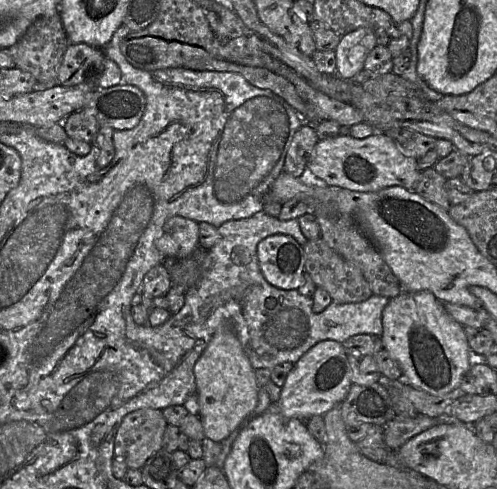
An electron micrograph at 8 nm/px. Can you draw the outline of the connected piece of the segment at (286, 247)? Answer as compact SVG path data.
M275 234L257 246L257 258L264 278L283 290L295 290L302 284L305 273L303 247L291 236Z

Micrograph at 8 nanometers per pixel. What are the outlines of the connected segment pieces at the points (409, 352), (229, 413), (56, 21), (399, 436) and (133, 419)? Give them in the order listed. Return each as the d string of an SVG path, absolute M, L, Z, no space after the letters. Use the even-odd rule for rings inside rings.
M402 291L398 296L389 298L382 312L384 349L396 360L403 373L403 380L412 387L440 396L459 389L459 386L475 361L475 356L468 344L464 328L445 309L444 303L430 291Z
M230 324L214 333L193 372L205 437L222 442L254 411L259 391L255 371Z
M59 12L36 19L20 40L10 48L16 67L29 72L37 85L51 88L58 84L58 70L70 42L64 30Z
M426 415L416 417L395 416L384 430L386 445L392 450L400 449L409 439L437 425L442 419Z
M143 408L127 414L114 439L114 459L139 469L163 448L168 423L161 409Z

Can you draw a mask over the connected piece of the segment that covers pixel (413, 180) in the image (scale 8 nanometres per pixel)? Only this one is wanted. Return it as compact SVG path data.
M376 132L363 139L338 135L319 140L309 159L307 169L328 186L358 192L376 192L391 186L414 191L421 173L417 167L417 160L406 156L383 132Z

